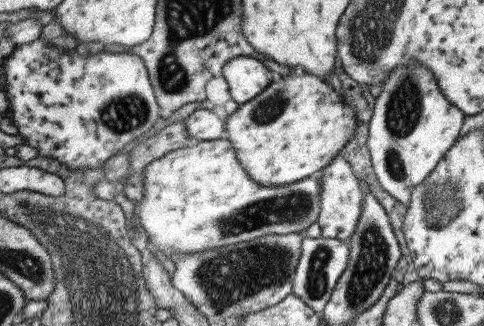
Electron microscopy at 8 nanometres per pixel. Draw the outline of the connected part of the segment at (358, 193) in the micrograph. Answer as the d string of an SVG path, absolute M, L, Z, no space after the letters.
M340 153L328 166L324 166L317 176L320 179L320 183L322 183L320 216L318 216L321 236L347 241L356 232L358 220L362 216L364 193L360 189L360 179L354 174L352 165Z

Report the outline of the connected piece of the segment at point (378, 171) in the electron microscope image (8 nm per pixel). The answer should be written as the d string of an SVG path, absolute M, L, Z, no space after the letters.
M406 61L390 71L375 102L376 110L370 120L366 143L371 154L373 171L382 188L398 202L408 206L412 189L427 180L427 176L436 168L440 159L459 139L465 114L448 101L440 91L434 73L428 69L428 65L422 65L420 61Z

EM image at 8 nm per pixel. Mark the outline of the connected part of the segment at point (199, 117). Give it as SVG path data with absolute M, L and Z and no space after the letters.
M197 109L182 120L188 135L201 141L226 139L226 118L216 115L216 112L217 110Z

